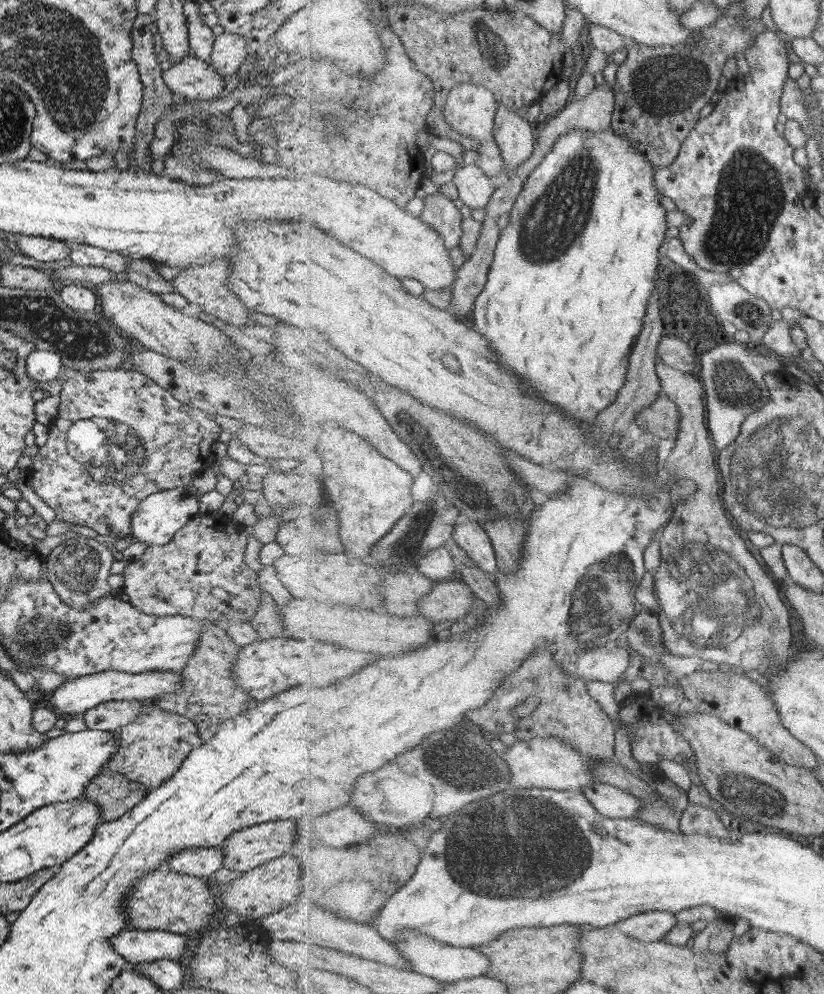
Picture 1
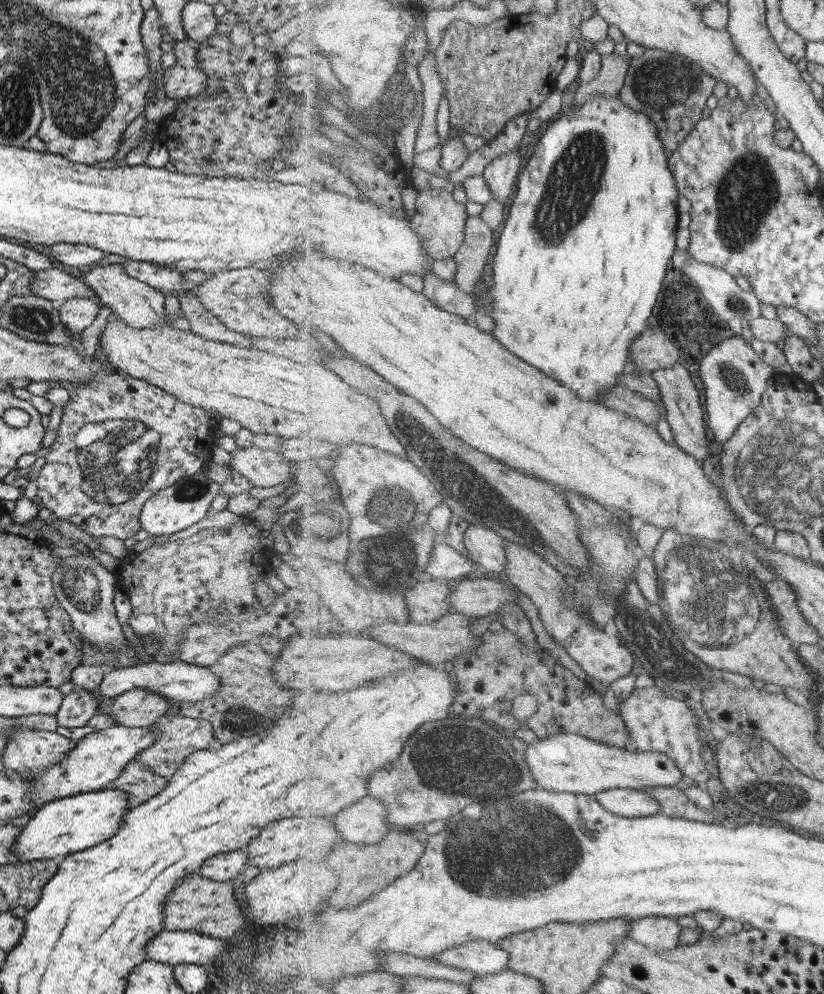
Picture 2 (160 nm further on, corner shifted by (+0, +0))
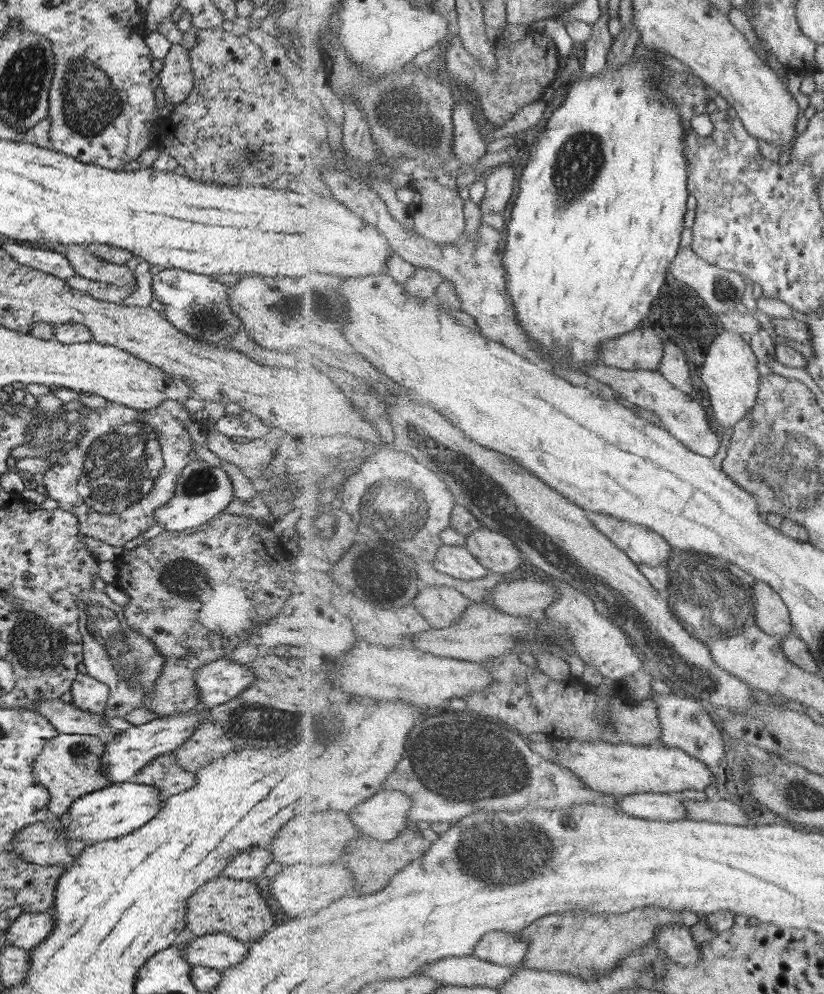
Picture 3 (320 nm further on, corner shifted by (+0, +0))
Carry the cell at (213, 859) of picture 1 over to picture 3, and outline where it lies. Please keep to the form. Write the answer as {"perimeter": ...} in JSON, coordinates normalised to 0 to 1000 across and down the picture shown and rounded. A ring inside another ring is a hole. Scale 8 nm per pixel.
{"perimeter":[[[322,853],[300,855],[284,861],[275,868],[275,871],[272,871],[267,880],[285,885],[311,884],[318,881],[318,877],[326,867],[329,867],[329,857],[326,855],[322,855]]]}

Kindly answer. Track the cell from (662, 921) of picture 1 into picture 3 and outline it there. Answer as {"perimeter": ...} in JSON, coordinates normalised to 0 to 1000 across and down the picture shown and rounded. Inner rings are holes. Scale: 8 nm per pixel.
{"perimeter":[[[816,930],[806,932],[796,940],[794,945],[799,948],[801,955],[811,960],[819,969],[826,973],[834,974],[843,972],[852,964],[852,949],[843,946],[840,939],[840,933],[828,930]]]}

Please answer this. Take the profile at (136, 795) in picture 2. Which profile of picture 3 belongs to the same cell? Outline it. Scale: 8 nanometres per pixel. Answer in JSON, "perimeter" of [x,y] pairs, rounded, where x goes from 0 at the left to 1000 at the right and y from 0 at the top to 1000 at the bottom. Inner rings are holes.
{"perimeter":[[[201,758],[186,764],[161,782],[160,786],[194,795],[198,802],[229,795],[237,788],[238,779],[212,771],[212,763]]]}

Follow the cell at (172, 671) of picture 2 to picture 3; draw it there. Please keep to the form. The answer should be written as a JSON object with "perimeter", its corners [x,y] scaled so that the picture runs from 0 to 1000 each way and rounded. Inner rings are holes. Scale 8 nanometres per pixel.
{"perimeter":[[[271,661],[248,668],[233,681],[242,700],[239,706],[254,713],[280,705],[309,685],[309,679],[300,669]]]}

